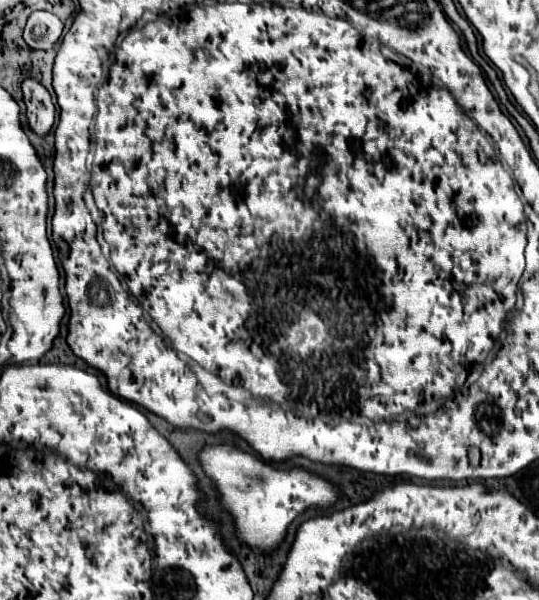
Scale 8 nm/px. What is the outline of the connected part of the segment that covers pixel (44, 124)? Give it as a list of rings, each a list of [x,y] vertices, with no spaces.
[[[26,79],[22,83],[22,93],[24,93],[24,103],[26,103],[28,127],[36,135],[44,137],[54,125],[56,107],[52,103],[52,97],[36,79]]]

